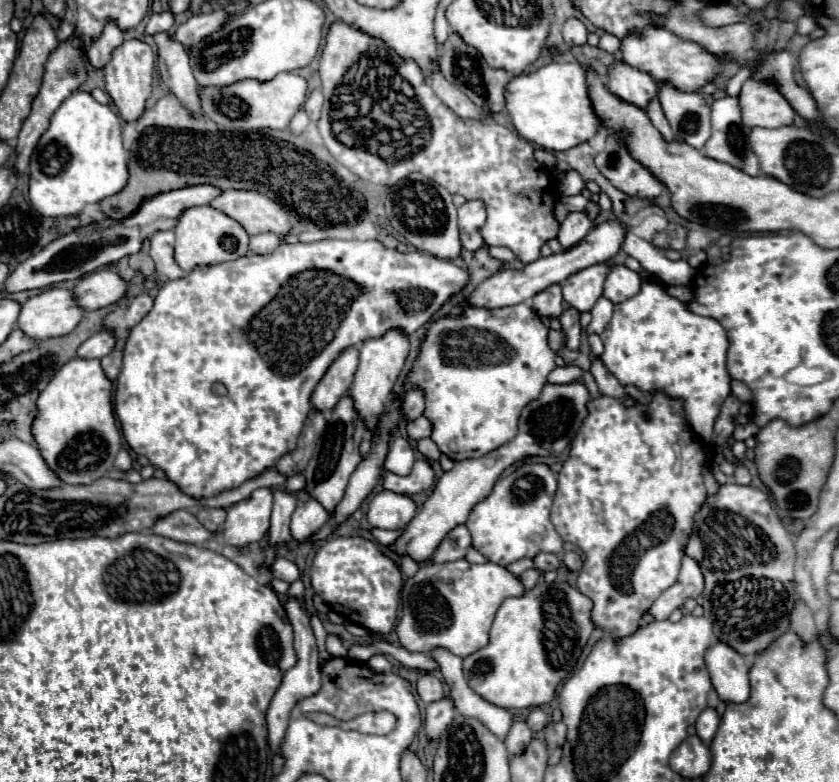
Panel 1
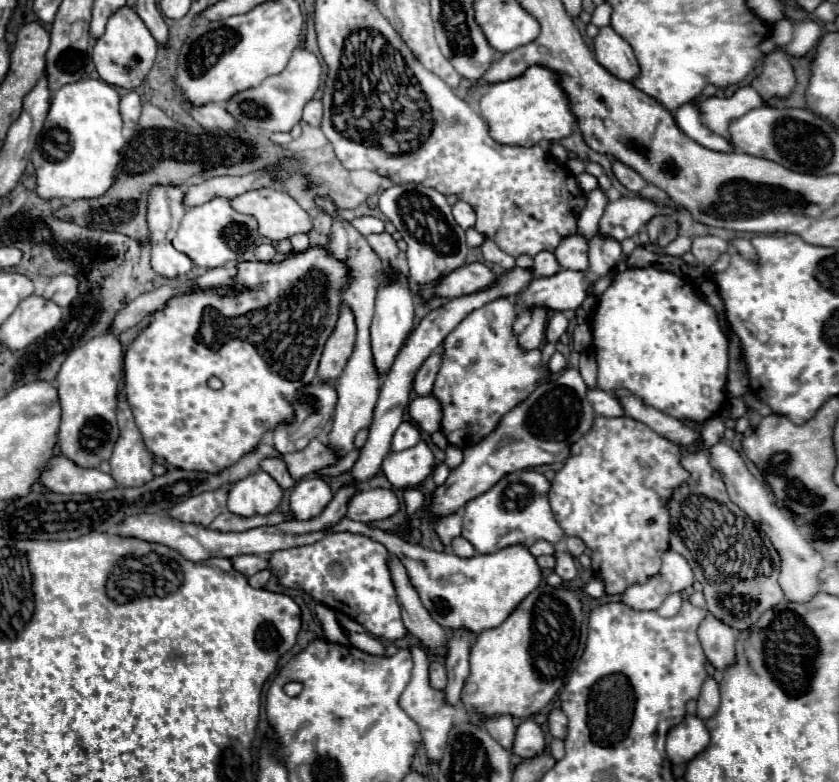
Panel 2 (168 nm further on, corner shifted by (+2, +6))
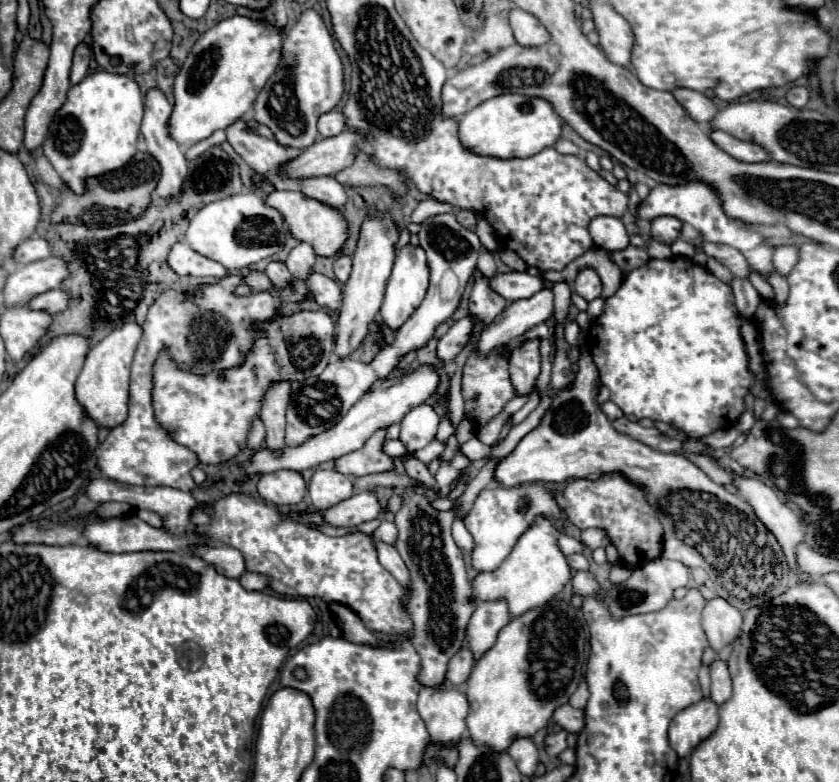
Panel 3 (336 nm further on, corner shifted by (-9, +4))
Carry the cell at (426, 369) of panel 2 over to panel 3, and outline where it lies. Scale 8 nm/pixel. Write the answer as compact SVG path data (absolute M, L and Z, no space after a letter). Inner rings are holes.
M467 314L465 318L457 320L449 332L439 340L439 346L437 346L437 354L439 354L439 360L443 364L449 364L455 360L455 356L459 356L459 352L463 350L463 346L469 342L469 336L471 336L471 330L473 330L473 316Z

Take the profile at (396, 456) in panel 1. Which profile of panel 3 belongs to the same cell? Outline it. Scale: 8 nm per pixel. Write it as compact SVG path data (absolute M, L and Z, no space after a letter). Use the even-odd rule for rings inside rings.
M421 404L405 416L401 422L401 442L407 446L407 450L421 450L431 440L435 440L435 432L439 426L439 416L429 404Z

